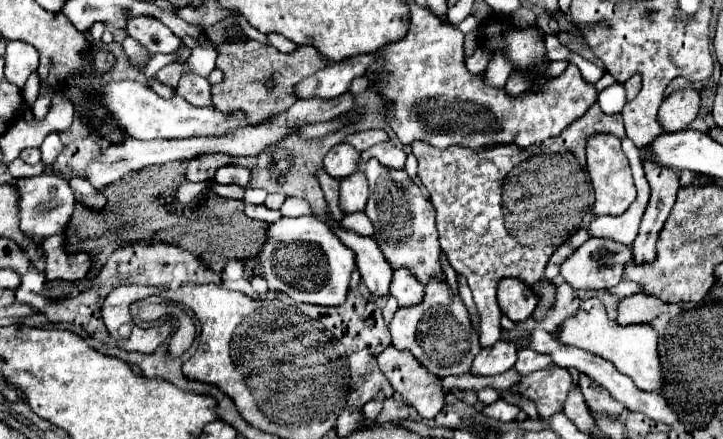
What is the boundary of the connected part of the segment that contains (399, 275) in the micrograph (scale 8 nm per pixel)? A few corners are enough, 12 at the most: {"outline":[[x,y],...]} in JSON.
{"outline":[[406,267],[392,271],[390,295],[418,303],[424,285]]}

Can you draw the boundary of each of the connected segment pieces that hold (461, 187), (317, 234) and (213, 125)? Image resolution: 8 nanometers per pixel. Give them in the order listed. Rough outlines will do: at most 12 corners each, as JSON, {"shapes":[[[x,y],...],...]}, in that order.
{"shapes":[[[594,103],[540,145],[412,143],[480,345],[496,285],[536,283],[590,225]],[[318,215],[268,227],[258,273],[296,303],[346,301],[356,255]],[[136,81],[104,85],[134,139],[226,135],[246,113],[164,99]]]}

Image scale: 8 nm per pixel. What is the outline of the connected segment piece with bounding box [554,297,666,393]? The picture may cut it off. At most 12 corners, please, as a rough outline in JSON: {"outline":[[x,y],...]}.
{"outline":[[588,299],[554,331],[610,361],[644,391],[664,391],[658,333],[618,325]]}

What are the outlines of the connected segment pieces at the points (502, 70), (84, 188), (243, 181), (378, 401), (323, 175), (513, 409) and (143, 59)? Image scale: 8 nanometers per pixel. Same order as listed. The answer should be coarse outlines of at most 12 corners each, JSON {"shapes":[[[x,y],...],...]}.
{"shapes":[[[502,57],[488,63],[482,79],[488,87],[502,89],[510,65]],[[70,179],[80,205],[100,211],[104,195],[86,179]],[[222,165],[216,183],[248,185],[250,171],[240,165]],[[378,395],[374,401],[366,403],[362,417],[374,421],[378,411],[382,411],[384,395]],[[318,169],[320,187],[328,201],[330,215],[342,221],[338,179]],[[506,401],[486,405],[482,413],[496,421],[514,421],[516,405]],[[128,36],[122,43],[124,52],[135,64],[147,64],[152,55]]]}

